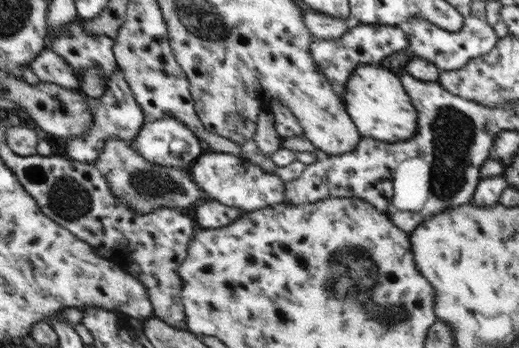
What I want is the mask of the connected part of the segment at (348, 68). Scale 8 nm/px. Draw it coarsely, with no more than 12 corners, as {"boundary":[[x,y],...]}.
{"boundary":[[358,23],[315,39],[317,66],[342,94],[355,64],[407,52],[404,26]]}

